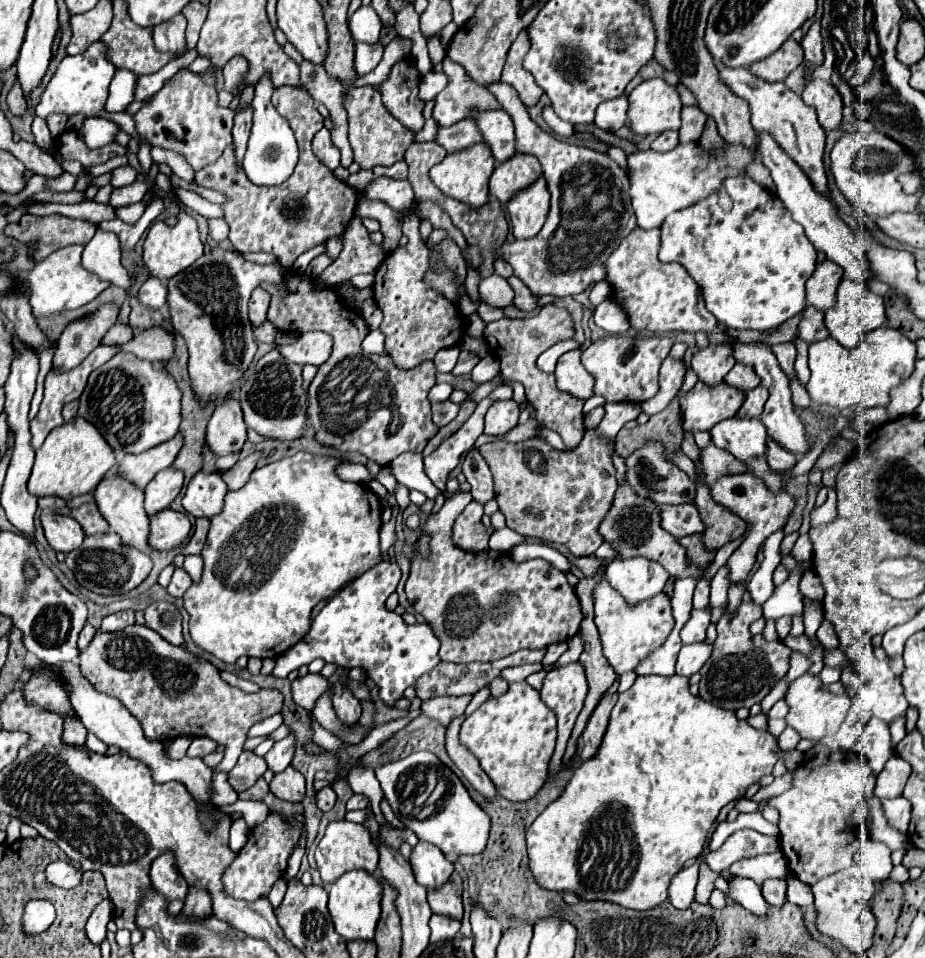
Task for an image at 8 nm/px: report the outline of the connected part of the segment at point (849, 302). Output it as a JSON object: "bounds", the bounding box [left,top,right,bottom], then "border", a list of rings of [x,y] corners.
{"bounds":[825,280,887,348],"border":[[[841,280],[837,288],[837,302],[833,308],[825,310],[825,326],[831,332],[831,336],[843,344],[845,348],[855,348],[863,334],[881,328],[887,322],[885,318],[885,308],[883,308],[883,298],[873,294],[865,284],[859,284],[855,280]]]}

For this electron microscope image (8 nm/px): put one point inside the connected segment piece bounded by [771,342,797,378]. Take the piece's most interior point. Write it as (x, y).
(785, 353)

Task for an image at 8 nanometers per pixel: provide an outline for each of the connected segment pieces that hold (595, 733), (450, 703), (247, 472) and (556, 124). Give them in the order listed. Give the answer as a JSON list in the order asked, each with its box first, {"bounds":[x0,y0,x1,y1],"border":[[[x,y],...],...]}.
[{"bounds":[581,692,619,760],"border":[[[619,692],[603,694],[603,698],[601,698],[599,704],[597,704],[597,708],[593,710],[593,714],[591,714],[591,718],[589,718],[587,726],[585,726],[585,732],[583,732],[583,736],[581,736],[581,740],[583,740],[581,758],[583,758],[583,760],[589,760],[589,758],[597,752],[597,748],[599,748],[599,744],[601,744],[601,738],[603,738],[603,734],[605,734],[605,730],[607,730],[609,712],[611,712],[611,708],[615,706],[617,696],[619,696]]]},{"bounds":[423,694,471,726],"border":[[[463,694],[463,696],[437,696],[437,698],[429,698],[423,702],[423,712],[432,719],[436,719],[443,726],[449,724],[449,720],[455,720],[455,716],[461,716],[463,710],[467,708],[467,704],[471,702],[471,694]]]},{"bounds":[223,450,263,490],"border":[[[259,450],[259,452],[253,452],[253,454],[249,454],[245,460],[239,460],[233,468],[229,468],[229,470],[223,474],[223,480],[227,480],[229,490],[241,488],[241,486],[249,480],[249,476],[251,476],[251,472],[255,470],[255,466],[257,466],[257,462],[259,462],[261,456],[263,456],[261,450]]]},{"bounds":[543,106,575,138],"border":[[[545,106],[545,108],[543,108],[543,120],[545,120],[545,122],[549,124],[549,128],[551,128],[555,134],[559,134],[559,136],[569,138],[569,136],[575,134],[575,128],[573,128],[571,124],[563,122],[563,120],[553,112],[551,106]]]}]

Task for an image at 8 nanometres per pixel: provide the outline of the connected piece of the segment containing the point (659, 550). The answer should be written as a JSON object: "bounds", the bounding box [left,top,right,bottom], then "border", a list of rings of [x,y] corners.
{"bounds":[599,482,711,608],"border":[[[625,482],[623,488],[617,490],[615,500],[613,500],[613,508],[607,514],[607,518],[603,520],[603,524],[599,526],[599,532],[603,534],[603,538],[607,542],[611,542],[615,546],[617,554],[623,556],[623,558],[645,556],[649,560],[659,562],[675,578],[695,576],[697,578],[697,586],[695,586],[695,594],[693,594],[693,608],[705,608],[709,604],[709,580],[707,580],[705,574],[707,574],[711,564],[707,564],[707,566],[691,564],[689,558],[687,558],[687,550],[681,544],[677,544],[677,540],[671,534],[663,534],[663,528],[659,526],[657,504],[637,496],[635,492],[631,492],[627,482]]]}

